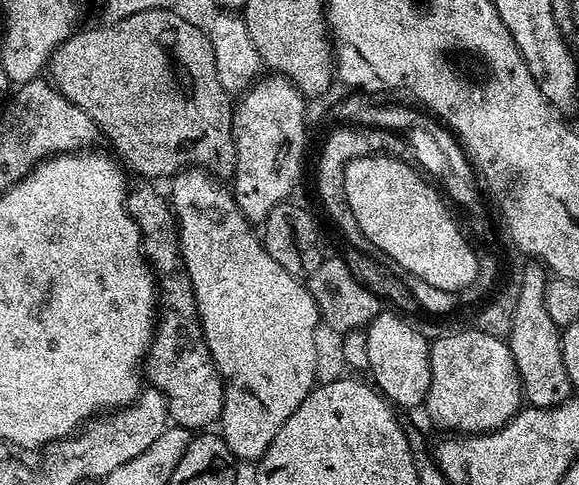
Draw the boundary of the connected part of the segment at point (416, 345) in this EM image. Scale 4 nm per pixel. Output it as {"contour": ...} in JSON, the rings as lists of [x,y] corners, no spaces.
{"contour":[[[388,312],[379,313],[365,327],[365,331],[368,338],[369,374],[375,377],[373,382],[379,393],[396,407],[404,406],[407,410],[414,406],[422,407],[426,403],[431,383],[429,338],[417,327],[410,326],[405,319]]]}

